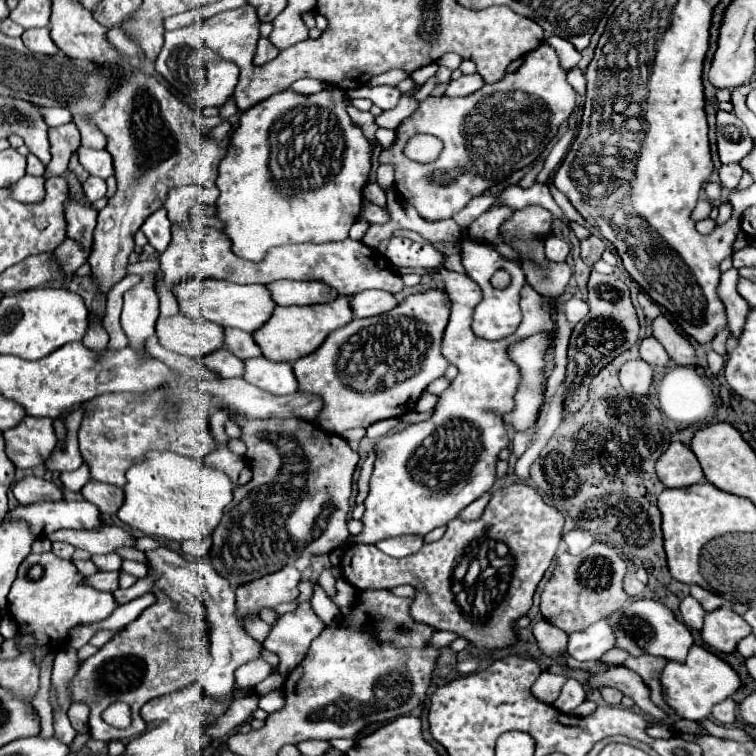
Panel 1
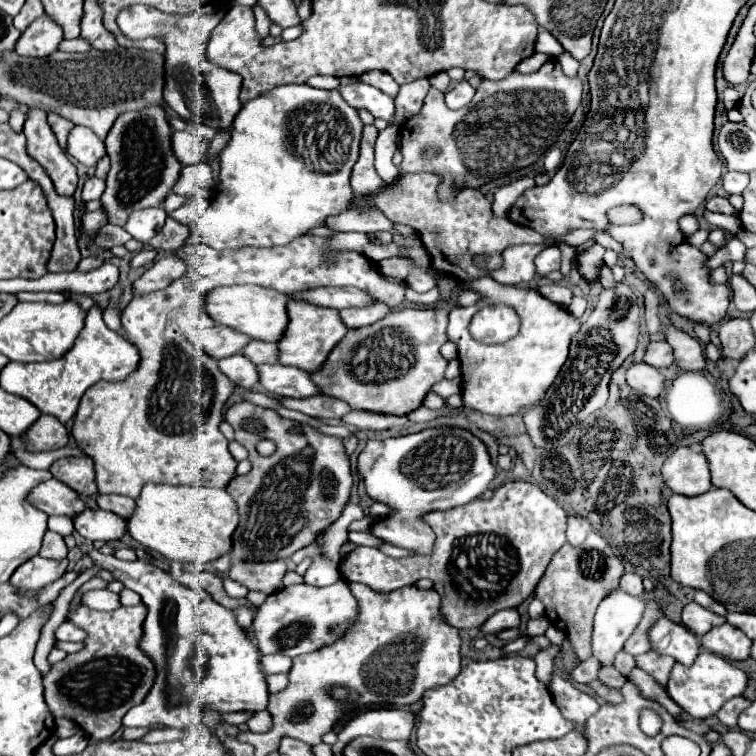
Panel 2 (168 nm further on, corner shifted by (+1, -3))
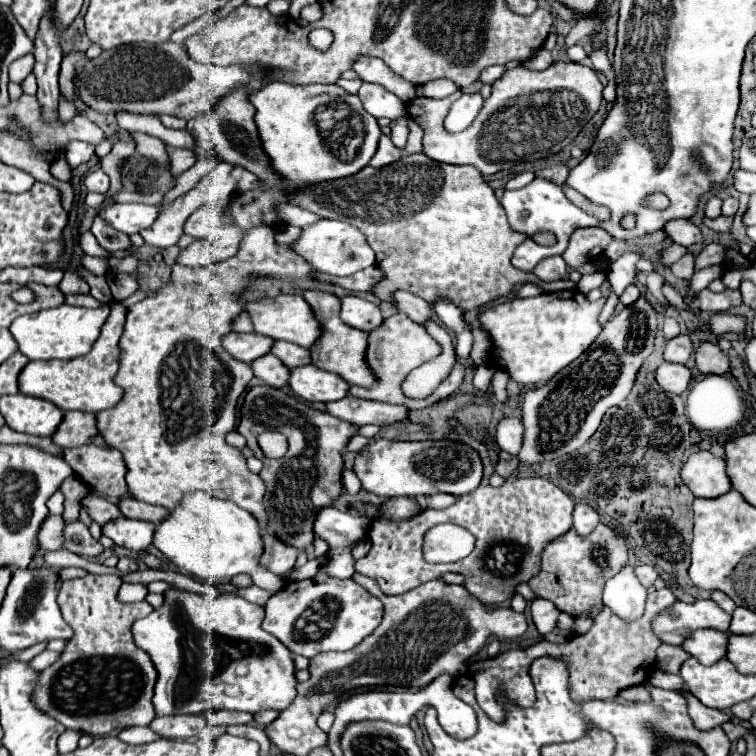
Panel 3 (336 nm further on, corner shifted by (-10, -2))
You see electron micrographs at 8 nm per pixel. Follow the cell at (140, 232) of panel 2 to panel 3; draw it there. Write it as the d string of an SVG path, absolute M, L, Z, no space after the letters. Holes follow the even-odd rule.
M112 203L96 211L96 215L100 215L116 231L140 233L156 221L158 207L144 203Z

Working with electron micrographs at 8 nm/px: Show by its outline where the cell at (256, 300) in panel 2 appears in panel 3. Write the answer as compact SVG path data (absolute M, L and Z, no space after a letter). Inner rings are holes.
M278 295L278 297L258 299L258 301L248 303L246 311L252 317L256 333L272 337L272 339L284 339L284 341L290 341L290 343L296 343L300 347L310 349L322 335L320 323L314 317L312 307L304 301L302 295Z

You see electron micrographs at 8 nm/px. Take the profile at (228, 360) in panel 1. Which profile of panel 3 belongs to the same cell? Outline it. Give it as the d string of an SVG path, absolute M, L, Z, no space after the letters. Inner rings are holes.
M270 353L264 355L262 359L256 359L256 361L252 363L252 369L254 369L254 375L256 375L262 383L266 383L266 385L270 385L270 387L282 389L282 387L288 385L290 369L288 369L278 357L274 357L274 355L270 355Z

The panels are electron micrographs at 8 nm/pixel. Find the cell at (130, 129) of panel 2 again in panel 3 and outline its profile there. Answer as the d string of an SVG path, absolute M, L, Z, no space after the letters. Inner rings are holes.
M132 133L136 139L136 151L156 163L168 163L168 153L164 149L164 143L156 137L150 137L146 133Z

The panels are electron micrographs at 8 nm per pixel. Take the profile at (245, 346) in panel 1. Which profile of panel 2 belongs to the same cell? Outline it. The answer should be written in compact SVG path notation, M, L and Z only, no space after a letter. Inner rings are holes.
M251 340L241 350L241 354L247 356L253 364L275 364L277 362L277 344L261 342L261 340Z

